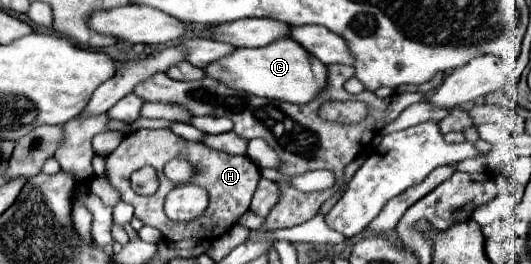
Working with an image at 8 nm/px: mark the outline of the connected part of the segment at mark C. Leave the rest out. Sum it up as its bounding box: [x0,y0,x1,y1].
[206,38,328,104]

